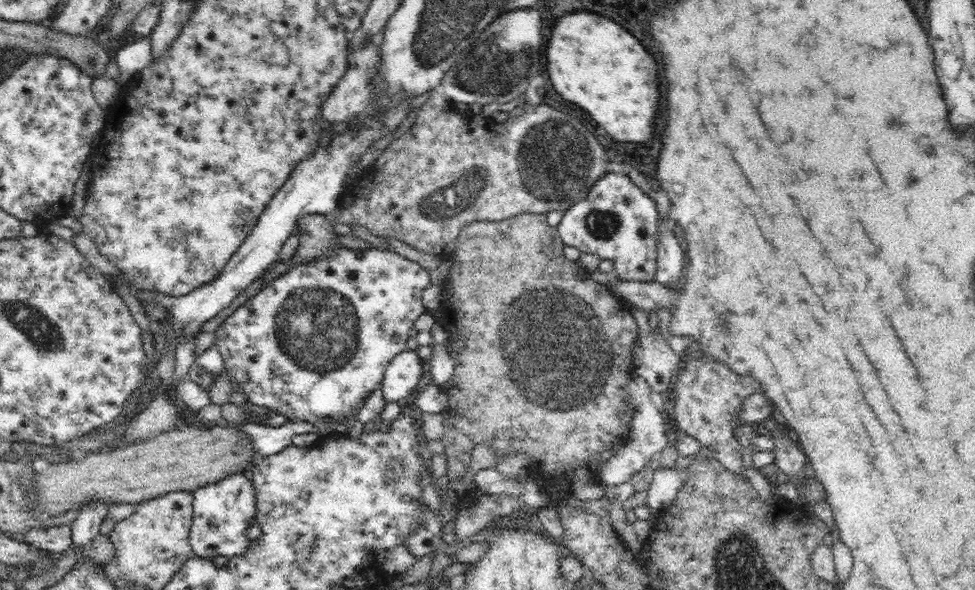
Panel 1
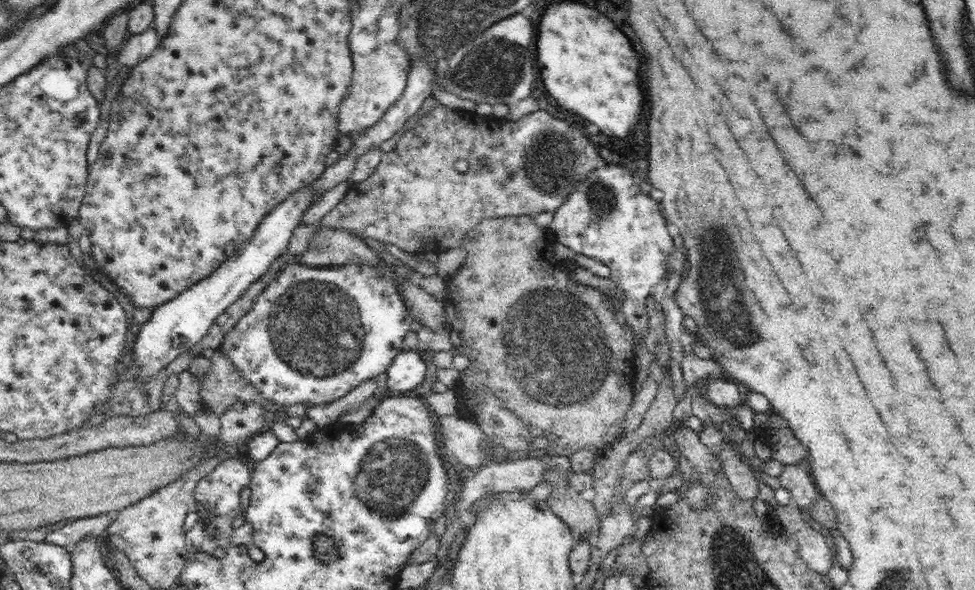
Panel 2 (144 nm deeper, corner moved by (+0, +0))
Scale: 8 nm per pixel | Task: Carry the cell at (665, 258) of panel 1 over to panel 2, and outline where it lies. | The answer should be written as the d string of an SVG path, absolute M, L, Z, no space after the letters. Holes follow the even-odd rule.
M680 246L676 248L674 254L668 256L668 270L672 270L674 274L668 278L668 280L662 280L652 296L658 300L658 304L662 304L664 308L664 314L666 314L666 340L668 340L668 348L670 348L670 360L674 364L682 364L684 360L684 344L682 344L682 334L686 332L684 330L684 312L680 310L680 306L676 304L676 290L682 282L682 274L684 274L684 258L680 254Z

